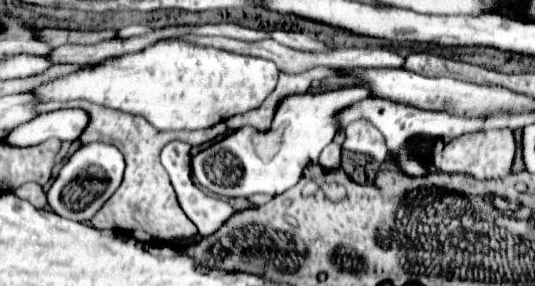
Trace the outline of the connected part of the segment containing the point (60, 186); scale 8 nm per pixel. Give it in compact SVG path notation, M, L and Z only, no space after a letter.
M90 142L80 146L78 152L70 156L70 160L60 170L58 178L48 190L48 204L50 208L64 218L76 222L88 222L98 208L112 196L120 186L125 170L125 161L122 152L114 144L106 142Z

